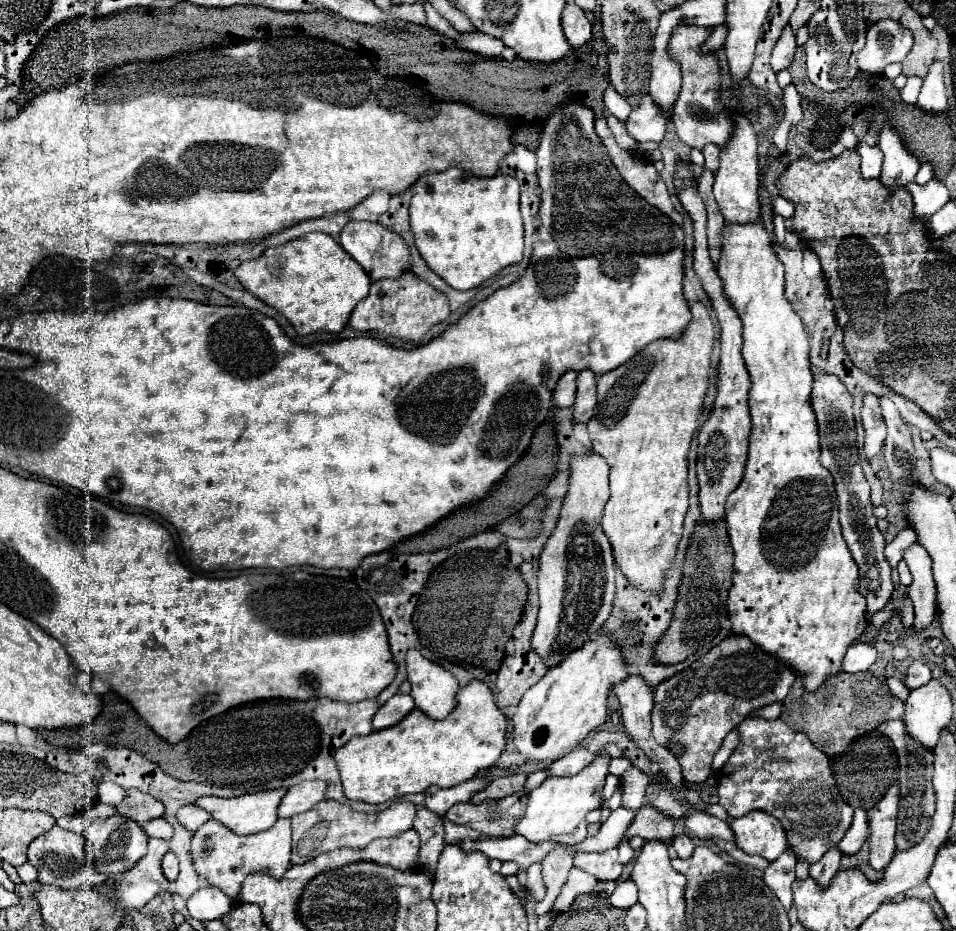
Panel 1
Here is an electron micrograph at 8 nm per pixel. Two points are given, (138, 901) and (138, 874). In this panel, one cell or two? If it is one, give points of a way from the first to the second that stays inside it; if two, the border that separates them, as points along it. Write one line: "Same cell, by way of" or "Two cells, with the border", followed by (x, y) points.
Same cell, by way of (140, 888)

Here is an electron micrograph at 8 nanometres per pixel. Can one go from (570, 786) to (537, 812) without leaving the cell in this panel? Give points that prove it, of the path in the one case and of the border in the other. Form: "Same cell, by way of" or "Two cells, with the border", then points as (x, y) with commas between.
Same cell, by way of (557, 801)

